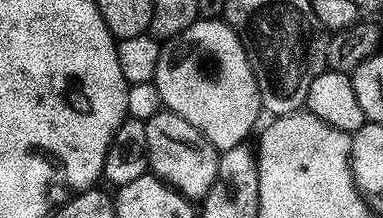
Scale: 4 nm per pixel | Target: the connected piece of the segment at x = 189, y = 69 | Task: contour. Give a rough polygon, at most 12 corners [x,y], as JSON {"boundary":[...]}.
{"boundary":[[222,19],[170,38],[154,83],[214,149],[244,144],[263,104]]}

